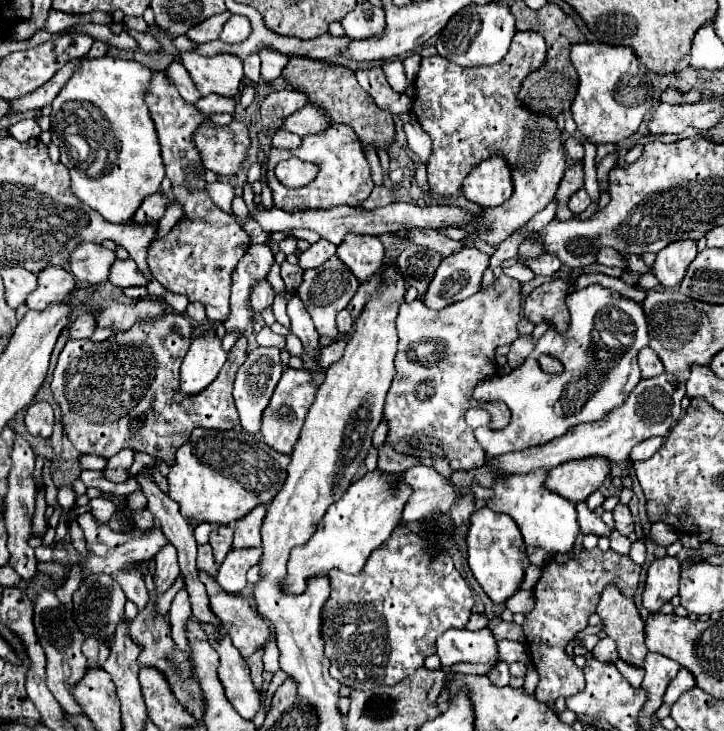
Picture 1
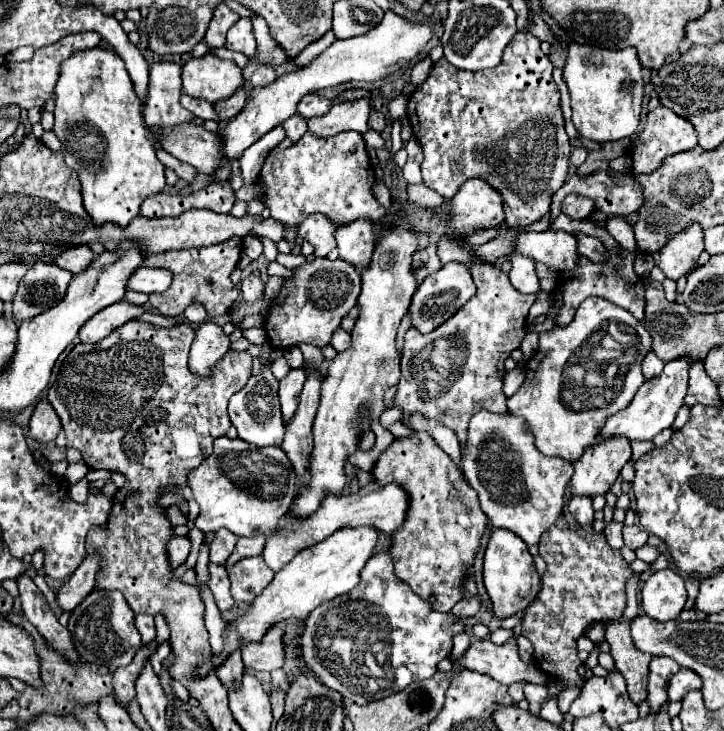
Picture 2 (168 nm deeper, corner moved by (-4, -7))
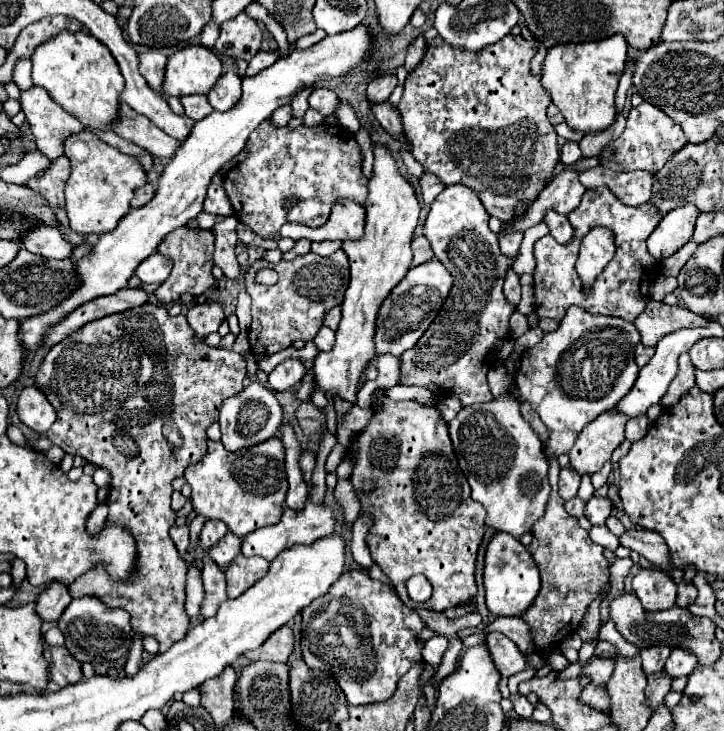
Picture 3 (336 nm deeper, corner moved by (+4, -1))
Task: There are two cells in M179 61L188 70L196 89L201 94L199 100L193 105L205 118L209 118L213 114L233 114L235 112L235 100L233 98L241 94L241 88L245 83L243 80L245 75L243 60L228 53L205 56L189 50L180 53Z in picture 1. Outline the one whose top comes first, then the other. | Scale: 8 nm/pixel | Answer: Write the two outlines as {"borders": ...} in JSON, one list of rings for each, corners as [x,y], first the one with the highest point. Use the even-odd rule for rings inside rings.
{"borders":[[[[192,50],[181,52],[179,61],[192,76],[201,97],[209,94],[236,98],[245,81],[243,60],[232,54],[205,56]]],[[[216,94],[200,97],[193,105],[205,118],[209,118],[213,114],[233,114],[235,112],[234,99],[224,98],[224,96],[218,96]]]]}

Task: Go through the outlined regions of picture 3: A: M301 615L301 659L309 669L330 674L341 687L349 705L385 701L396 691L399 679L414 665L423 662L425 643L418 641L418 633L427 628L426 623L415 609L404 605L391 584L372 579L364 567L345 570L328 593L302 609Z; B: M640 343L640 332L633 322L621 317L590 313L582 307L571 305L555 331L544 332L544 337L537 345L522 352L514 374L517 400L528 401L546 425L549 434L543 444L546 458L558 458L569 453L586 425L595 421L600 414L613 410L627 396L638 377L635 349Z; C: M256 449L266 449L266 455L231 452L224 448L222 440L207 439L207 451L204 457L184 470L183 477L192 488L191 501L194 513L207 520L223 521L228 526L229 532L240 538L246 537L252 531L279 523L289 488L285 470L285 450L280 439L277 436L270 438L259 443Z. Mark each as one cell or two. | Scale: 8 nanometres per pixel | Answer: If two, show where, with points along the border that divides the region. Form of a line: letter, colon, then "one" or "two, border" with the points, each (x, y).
A: one
B: one
C: one

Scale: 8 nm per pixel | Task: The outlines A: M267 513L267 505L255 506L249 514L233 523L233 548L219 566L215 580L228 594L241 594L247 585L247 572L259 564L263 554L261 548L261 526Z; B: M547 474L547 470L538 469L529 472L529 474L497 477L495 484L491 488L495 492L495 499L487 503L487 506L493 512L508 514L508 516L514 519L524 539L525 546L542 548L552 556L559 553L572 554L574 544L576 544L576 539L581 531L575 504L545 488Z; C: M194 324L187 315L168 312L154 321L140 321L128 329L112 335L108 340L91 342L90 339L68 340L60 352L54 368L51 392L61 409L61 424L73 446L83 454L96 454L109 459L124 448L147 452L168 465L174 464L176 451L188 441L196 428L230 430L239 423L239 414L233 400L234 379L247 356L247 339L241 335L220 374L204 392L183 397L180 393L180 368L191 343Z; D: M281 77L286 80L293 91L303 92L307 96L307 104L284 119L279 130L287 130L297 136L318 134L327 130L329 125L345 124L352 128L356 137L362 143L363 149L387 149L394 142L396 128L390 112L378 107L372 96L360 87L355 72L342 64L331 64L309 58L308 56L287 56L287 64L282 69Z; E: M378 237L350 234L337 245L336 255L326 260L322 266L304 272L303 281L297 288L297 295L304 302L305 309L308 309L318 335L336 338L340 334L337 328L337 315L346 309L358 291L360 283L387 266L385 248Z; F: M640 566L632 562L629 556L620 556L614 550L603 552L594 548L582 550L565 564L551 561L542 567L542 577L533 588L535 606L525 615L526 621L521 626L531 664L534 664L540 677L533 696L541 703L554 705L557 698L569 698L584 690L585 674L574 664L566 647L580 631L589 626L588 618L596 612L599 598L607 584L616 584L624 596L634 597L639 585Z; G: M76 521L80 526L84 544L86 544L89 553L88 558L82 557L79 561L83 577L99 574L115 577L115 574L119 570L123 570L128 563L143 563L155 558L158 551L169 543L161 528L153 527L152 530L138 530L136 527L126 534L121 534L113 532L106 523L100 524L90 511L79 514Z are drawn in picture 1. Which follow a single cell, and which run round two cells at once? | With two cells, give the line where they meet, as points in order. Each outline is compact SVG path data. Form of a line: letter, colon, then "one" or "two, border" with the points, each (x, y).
A: two, border (260, 547), (246, 547), (233, 548)
B: one
C: one
D: two, border (307, 104), (310, 103), (317, 107), (329, 124)
E: two, border (334, 255), (349, 269), (361, 282)
F: one
G: one

